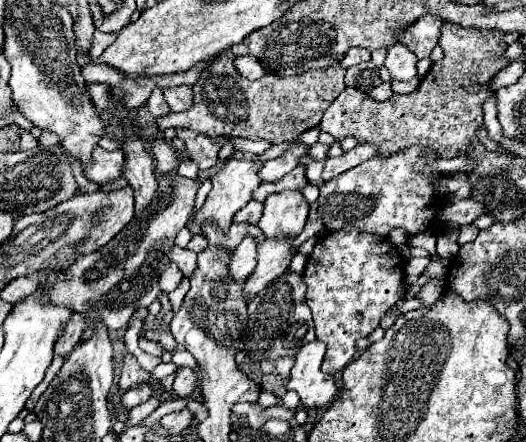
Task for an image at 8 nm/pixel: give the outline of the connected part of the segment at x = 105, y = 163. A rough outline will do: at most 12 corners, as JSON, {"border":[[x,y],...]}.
{"border":[[122,149],[92,151],[94,167],[84,175],[102,185],[122,175]]}

